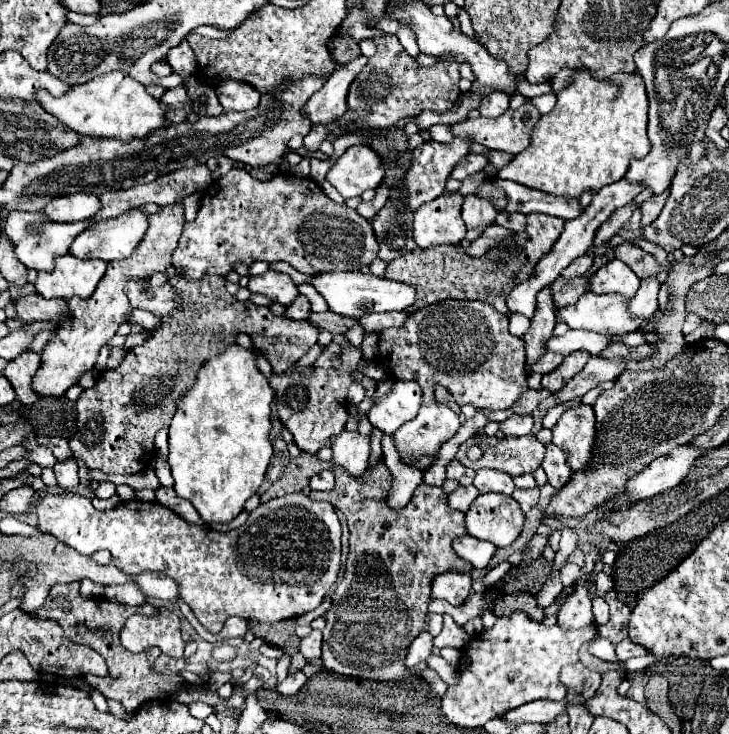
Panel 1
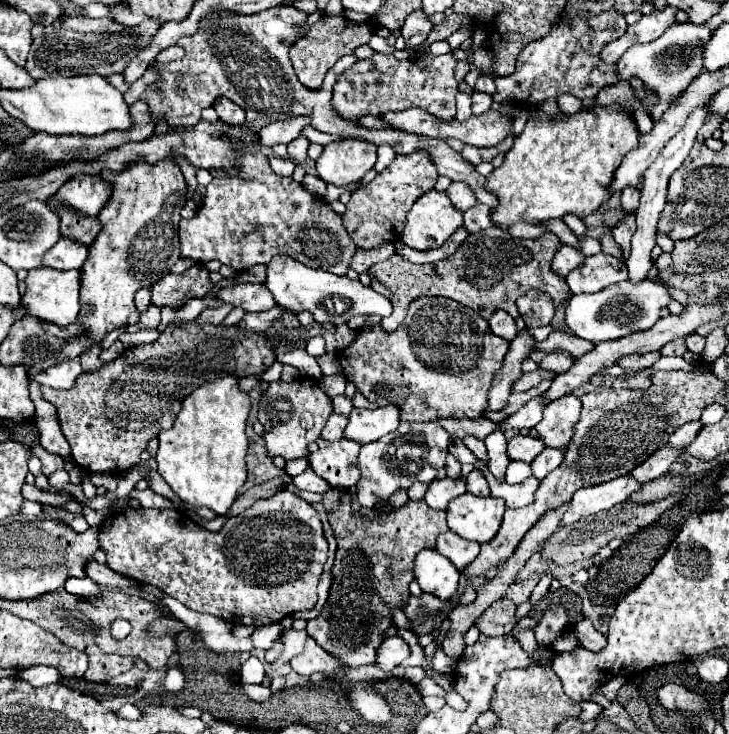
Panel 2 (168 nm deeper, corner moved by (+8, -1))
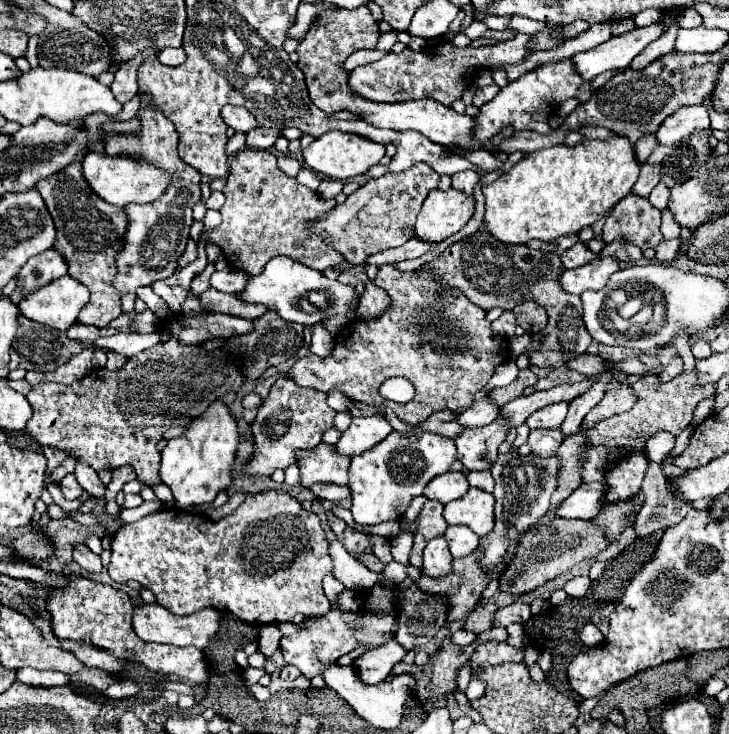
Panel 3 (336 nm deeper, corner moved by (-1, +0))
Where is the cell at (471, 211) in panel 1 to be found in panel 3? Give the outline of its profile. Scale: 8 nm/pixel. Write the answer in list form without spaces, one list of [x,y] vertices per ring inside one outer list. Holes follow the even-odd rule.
[[[462,171],[452,175],[452,187],[464,193],[472,193],[472,187],[480,181],[480,175],[476,171]]]

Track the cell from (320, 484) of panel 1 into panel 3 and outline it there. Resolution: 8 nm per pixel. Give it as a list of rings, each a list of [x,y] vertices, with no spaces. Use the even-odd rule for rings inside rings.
[[[314,483],[310,487],[310,491],[320,497],[320,499],[326,499],[326,501],[332,501],[332,503],[338,503],[346,497],[350,497],[350,489],[348,485],[334,485],[334,483]]]

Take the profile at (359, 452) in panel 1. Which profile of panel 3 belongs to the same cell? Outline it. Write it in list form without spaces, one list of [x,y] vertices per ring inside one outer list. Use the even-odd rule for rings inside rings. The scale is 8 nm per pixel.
[[[320,443],[314,449],[302,449],[296,453],[296,465],[300,467],[300,485],[310,487],[314,483],[346,483],[346,467],[350,457],[338,457],[334,445]]]

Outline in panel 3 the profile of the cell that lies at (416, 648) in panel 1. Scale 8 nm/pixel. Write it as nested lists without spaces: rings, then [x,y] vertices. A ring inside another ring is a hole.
[[[392,639],[390,643],[382,645],[382,649],[368,649],[360,657],[354,659],[352,667],[356,669],[356,675],[366,685],[376,685],[386,679],[394,663],[398,663],[404,657],[404,649]]]

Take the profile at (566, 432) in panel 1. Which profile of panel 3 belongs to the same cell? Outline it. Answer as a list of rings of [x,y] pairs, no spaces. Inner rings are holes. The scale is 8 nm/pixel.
[[[556,403],[556,405],[548,405],[544,409],[538,409],[534,411],[528,419],[526,419],[526,425],[530,429],[538,429],[538,427],[544,427],[544,429],[556,429],[562,425],[564,417],[566,417],[566,411],[568,411],[568,403]]]

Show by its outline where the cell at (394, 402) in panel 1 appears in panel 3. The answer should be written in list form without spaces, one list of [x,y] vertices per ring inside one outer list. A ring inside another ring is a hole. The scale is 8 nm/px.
[[[382,415],[354,417],[352,425],[342,433],[334,449],[344,457],[362,455],[364,451],[370,451],[374,445],[378,445],[388,433],[392,433],[392,427]]]

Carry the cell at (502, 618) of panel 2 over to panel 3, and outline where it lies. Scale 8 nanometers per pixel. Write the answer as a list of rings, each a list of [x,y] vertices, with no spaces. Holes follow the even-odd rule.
[[[478,601],[478,605],[474,607],[474,611],[464,621],[464,627],[462,629],[480,635],[482,631],[488,631],[492,627],[494,613],[496,613],[494,603],[490,603],[490,601]]]

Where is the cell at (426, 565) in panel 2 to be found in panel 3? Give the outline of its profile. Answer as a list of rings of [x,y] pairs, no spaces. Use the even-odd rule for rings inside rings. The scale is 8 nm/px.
[[[442,535],[430,539],[424,549],[422,573],[428,577],[444,577],[446,573],[450,573],[450,569],[452,569],[452,557],[446,539]]]

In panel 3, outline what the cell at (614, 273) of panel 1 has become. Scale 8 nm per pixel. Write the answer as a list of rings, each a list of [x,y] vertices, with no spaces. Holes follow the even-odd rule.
[[[594,259],[592,263],[580,267],[580,269],[570,269],[570,271],[564,271],[558,279],[562,291],[566,293],[572,293],[572,295],[580,295],[582,291],[586,289],[602,289],[606,285],[606,281],[610,279],[612,273],[616,273],[620,269],[618,261],[616,259]]]

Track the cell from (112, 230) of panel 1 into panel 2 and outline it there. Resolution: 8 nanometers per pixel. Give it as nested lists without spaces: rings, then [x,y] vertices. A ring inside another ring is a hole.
[[[61,238],[57,242],[57,246],[53,246],[53,250],[49,250],[49,254],[45,254],[45,262],[43,266],[51,266],[57,270],[71,270],[71,268],[83,268],[85,260],[89,258],[89,248],[85,244],[81,244],[75,238]]]

